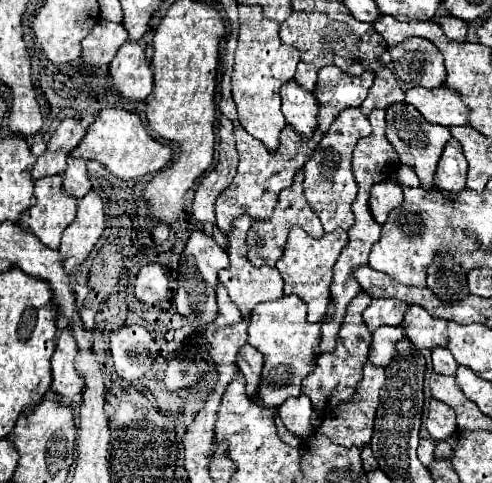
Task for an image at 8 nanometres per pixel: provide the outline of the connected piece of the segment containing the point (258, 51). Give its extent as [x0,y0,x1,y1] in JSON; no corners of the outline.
[232,5,300,153]

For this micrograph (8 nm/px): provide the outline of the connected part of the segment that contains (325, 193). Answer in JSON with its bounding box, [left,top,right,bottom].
[304,107,370,231]

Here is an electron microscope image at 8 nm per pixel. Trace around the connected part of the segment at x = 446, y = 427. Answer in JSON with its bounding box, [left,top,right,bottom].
[426,399,456,441]

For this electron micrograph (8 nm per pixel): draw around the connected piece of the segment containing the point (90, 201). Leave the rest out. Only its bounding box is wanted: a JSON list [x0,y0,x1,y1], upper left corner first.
[60,191,104,263]

